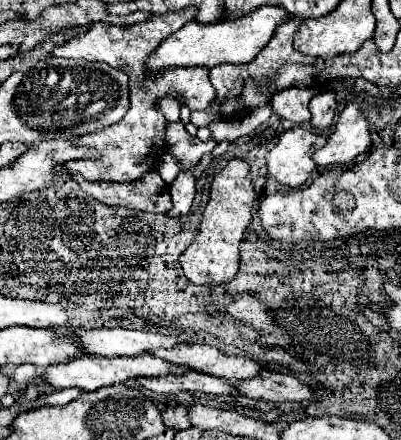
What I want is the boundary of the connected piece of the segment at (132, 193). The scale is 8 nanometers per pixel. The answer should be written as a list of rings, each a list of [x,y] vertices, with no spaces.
[[[150,171],[142,179],[130,183],[90,183],[80,177],[74,177],[74,181],[78,181],[82,191],[104,205],[128,207],[146,213],[166,213],[166,209],[170,209],[168,185],[162,181],[158,171]]]

